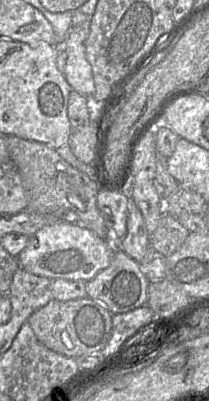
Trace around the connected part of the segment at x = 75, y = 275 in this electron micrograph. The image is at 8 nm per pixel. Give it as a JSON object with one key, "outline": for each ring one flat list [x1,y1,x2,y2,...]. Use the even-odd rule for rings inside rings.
{"outline":[[65,221,51,222,29,237,27,246,20,252,17,259,24,270,51,280,65,279,71,281,86,281,93,279,100,271,107,268,112,260,115,248,111,241,105,241,79,223]]}

